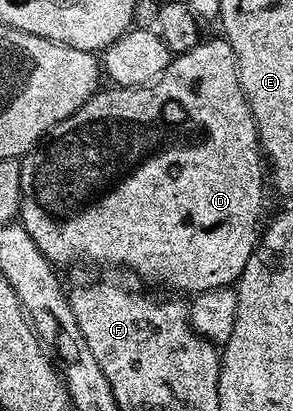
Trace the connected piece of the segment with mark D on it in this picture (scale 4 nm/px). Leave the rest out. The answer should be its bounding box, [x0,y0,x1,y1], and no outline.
[20,39,268,294]

